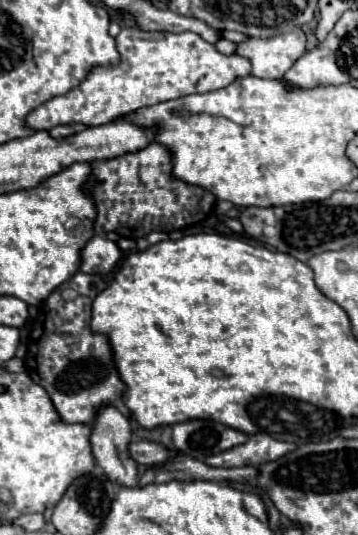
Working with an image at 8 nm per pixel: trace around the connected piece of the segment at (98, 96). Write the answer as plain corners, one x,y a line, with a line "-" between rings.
127,27
118,34
116,46
120,46
118,64
94,66
82,80
82,88
72,88
64,96
56,96
32,110
26,116
26,126
32,130
50,130
58,124
74,122
100,126
142,106
152,106
188,94
218,90
232,84
236,78
250,74
250,62
246,58
238,54
224,56
194,32
174,34

